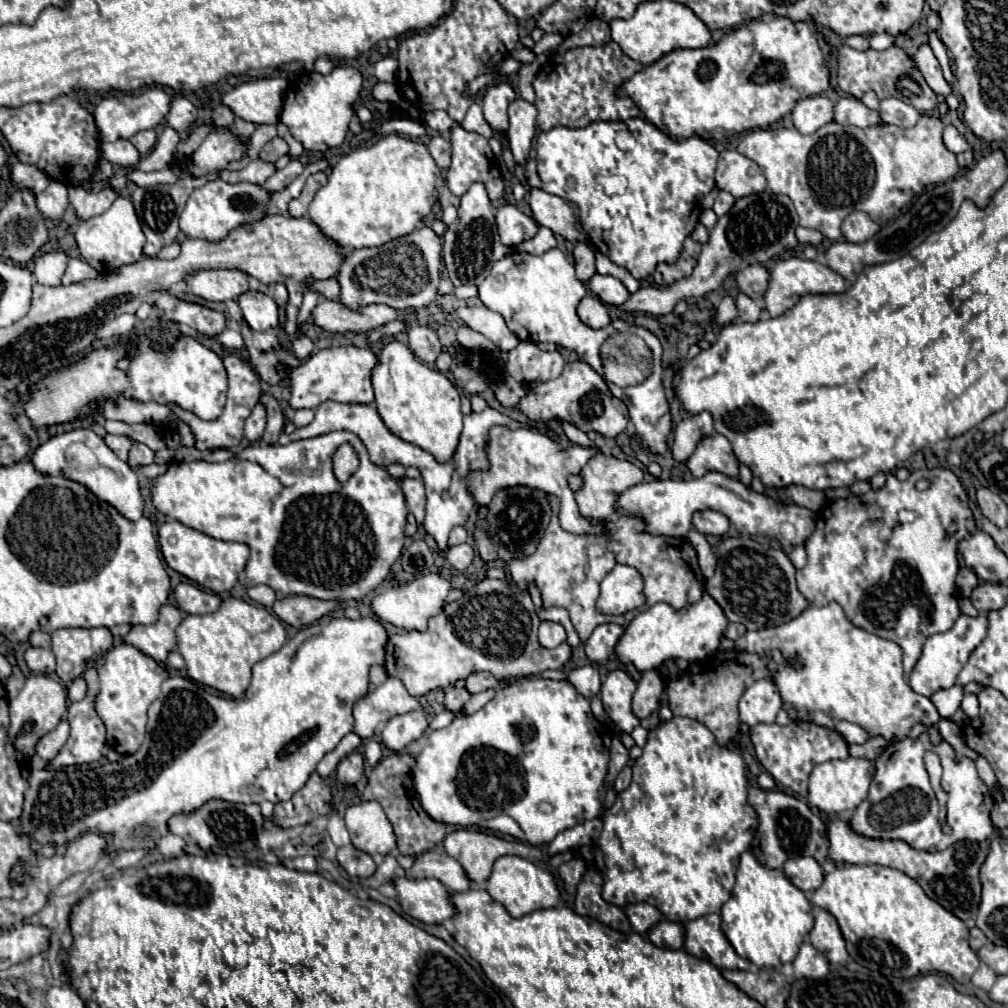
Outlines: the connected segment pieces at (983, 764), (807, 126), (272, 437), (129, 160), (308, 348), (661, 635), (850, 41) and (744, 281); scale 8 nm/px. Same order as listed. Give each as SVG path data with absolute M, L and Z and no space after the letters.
M976 757L976 759L974 759L974 763L976 763L976 769L978 769L978 773L980 773L982 781L990 787L992 795L994 795L996 799L1002 799L1002 793L996 789L996 775L994 775L994 771L992 771L990 763L988 763L984 757Z
M816 95L816 97L806 97L796 103L796 109L792 111L792 123L800 133L814 133L822 125L834 121L834 101Z
M264 391L260 395L260 403L266 407L266 419L268 419L266 433L264 433L262 441L268 443L268 445L278 445L278 437L280 437L280 433L284 429L284 417L282 417L280 405L270 393L264 393Z
M118 139L114 143L102 143L100 145L100 155L120 167L136 167L140 161L140 153L136 151L136 147L126 141L126 139Z
M296 335L294 337L294 341L292 341L292 349L294 349L294 353L298 355L298 359L306 359L312 351L314 351L314 343L312 343L312 339L310 337L306 337L306 335Z
M704 593L696 605L690 605L680 611L672 609L666 603L656 603L648 611L638 613L630 621L630 625L624 629L622 637L618 639L614 653L622 665L632 663L638 671L658 669L660 663L670 659L686 659L694 663L718 651L718 643L722 639L726 625L728 619L724 617L720 605L708 593Z
M850 35L850 37L846 37L846 45L850 45L852 49L858 49L858 51L870 49L868 37L864 37L864 35Z
M750 265L736 271L736 283L750 299L764 297L768 281L770 281L770 271L762 265Z

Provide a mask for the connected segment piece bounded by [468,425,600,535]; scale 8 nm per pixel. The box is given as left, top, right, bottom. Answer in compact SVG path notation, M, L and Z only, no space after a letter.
M496 425L490 429L490 447L488 447L488 461L490 469L480 469L470 473L468 477L468 491L476 505L488 505L498 493L498 489L510 489L514 485L526 485L530 489L538 489L544 493L554 493L560 497L560 525L572 533L600 533L600 523L592 523L578 513L578 505L574 501L574 493L568 489L568 475L580 473L582 465L596 453L596 449L586 449L580 445L562 447L556 441L548 439L546 435L530 429L506 429Z

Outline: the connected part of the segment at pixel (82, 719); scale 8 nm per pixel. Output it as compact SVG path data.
M88 669L84 673L84 681L88 683L88 695L78 703L70 703L70 707L68 707L68 723L70 723L72 731L70 731L70 737L68 737L66 745L60 749L60 753L52 761L44 761L38 755L30 757L32 769L42 769L42 767L46 769L48 765L52 765L56 769L68 767L68 765L84 765L84 763L100 761L106 755L106 751L108 751L108 747L106 747L106 727L102 725L102 719L98 717L98 713L94 713L94 697L98 695L96 669Z

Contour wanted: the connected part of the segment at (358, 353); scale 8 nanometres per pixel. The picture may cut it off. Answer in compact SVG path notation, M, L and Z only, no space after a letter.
M340 345L320 349L310 355L298 367L280 365L278 369L286 375L288 391L290 391L290 407L292 409L316 409L320 403L332 399L338 403L374 403L374 393L370 385L370 371L376 365L376 355L368 349L360 349L354 345Z

